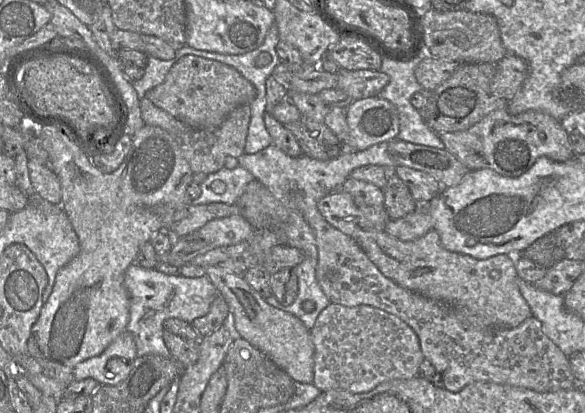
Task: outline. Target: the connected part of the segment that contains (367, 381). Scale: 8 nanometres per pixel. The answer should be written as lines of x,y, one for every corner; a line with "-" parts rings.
330,303
320,312
309,331
314,345
313,384
321,392
343,390
367,393
384,382
418,376
420,364
424,360
418,336
413,329
397,316
372,306
348,307

